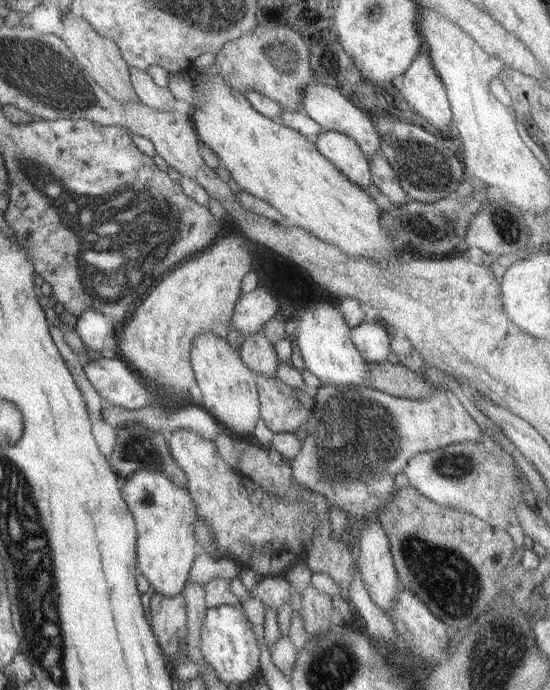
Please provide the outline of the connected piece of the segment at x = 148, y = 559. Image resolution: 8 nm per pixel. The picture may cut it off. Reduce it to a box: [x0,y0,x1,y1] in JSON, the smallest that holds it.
[121,470,201,596]

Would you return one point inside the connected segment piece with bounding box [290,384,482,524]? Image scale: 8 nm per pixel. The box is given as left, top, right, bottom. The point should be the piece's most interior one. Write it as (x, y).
(358, 438)

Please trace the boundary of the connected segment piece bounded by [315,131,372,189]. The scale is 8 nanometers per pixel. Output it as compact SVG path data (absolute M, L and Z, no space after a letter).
M323 131L318 135L315 146L320 154L332 162L352 183L356 183L362 189L368 189L372 184L368 158L348 135L336 131Z

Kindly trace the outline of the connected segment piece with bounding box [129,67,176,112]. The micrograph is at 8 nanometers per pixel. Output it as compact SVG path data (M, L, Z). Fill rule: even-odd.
M130 67L129 70L131 84L137 94L137 98L146 106L150 104L164 104L164 98L168 100L170 106L166 108L154 108L158 111L174 111L176 106L176 98L168 87L162 88L158 86L150 76L144 74L144 70ZM174 98L174 100L172 100Z

